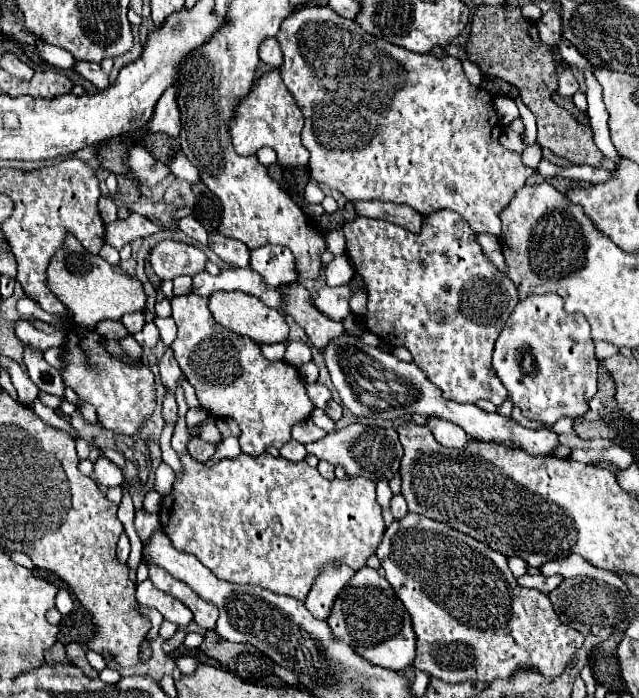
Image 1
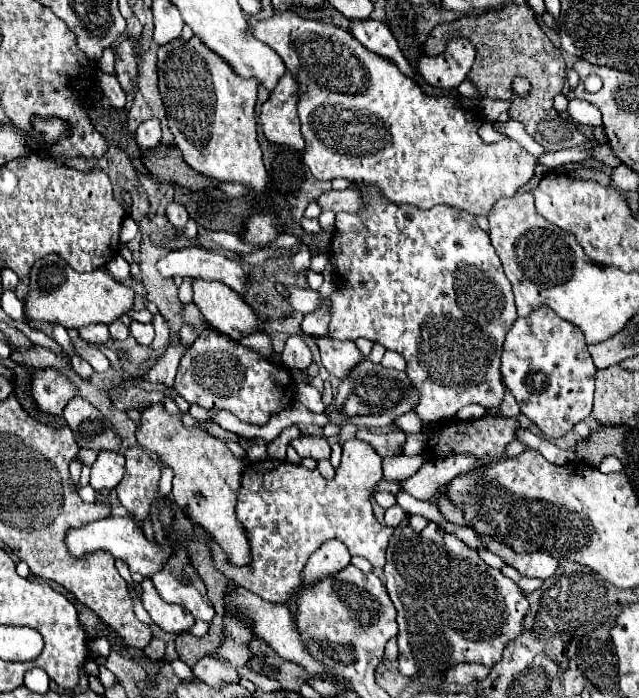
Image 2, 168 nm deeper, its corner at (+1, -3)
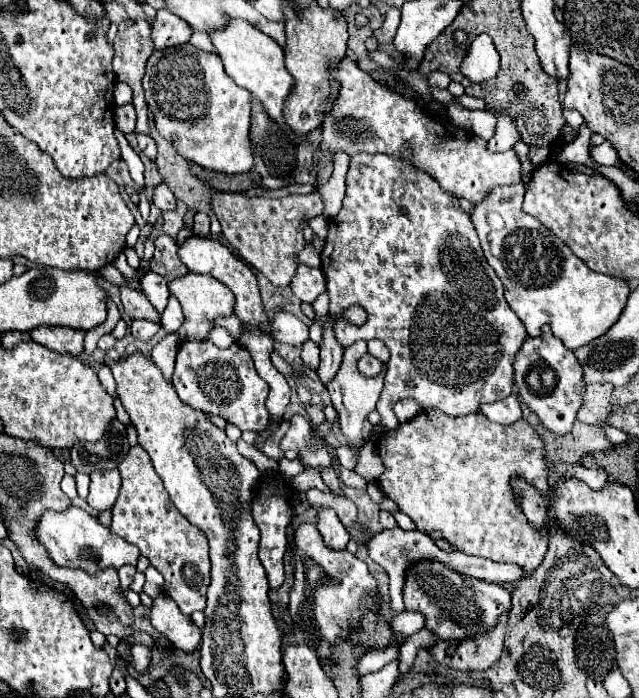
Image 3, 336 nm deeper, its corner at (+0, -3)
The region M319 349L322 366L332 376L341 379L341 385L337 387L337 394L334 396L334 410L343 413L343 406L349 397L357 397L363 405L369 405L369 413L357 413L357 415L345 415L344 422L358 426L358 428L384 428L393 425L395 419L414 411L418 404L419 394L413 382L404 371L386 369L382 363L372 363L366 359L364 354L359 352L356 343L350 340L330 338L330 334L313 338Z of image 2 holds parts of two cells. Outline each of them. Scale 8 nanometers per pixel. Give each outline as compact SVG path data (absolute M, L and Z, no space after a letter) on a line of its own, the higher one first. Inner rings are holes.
M328 334L313 338L313 341L319 349L322 366L332 376L341 380L365 358L364 354L359 352L356 343L350 340L333 339Z
M363 358L357 363L353 370L341 380L341 385L337 387L337 394L334 396L334 410L343 413L343 406L349 397L357 397L363 405L369 405L369 413L357 413L357 415L345 415L344 422L358 426L358 428L384 428L393 425L395 419L414 411L418 404L419 394L413 382L404 371L396 369L386 369L382 363L372 363L370 359Z

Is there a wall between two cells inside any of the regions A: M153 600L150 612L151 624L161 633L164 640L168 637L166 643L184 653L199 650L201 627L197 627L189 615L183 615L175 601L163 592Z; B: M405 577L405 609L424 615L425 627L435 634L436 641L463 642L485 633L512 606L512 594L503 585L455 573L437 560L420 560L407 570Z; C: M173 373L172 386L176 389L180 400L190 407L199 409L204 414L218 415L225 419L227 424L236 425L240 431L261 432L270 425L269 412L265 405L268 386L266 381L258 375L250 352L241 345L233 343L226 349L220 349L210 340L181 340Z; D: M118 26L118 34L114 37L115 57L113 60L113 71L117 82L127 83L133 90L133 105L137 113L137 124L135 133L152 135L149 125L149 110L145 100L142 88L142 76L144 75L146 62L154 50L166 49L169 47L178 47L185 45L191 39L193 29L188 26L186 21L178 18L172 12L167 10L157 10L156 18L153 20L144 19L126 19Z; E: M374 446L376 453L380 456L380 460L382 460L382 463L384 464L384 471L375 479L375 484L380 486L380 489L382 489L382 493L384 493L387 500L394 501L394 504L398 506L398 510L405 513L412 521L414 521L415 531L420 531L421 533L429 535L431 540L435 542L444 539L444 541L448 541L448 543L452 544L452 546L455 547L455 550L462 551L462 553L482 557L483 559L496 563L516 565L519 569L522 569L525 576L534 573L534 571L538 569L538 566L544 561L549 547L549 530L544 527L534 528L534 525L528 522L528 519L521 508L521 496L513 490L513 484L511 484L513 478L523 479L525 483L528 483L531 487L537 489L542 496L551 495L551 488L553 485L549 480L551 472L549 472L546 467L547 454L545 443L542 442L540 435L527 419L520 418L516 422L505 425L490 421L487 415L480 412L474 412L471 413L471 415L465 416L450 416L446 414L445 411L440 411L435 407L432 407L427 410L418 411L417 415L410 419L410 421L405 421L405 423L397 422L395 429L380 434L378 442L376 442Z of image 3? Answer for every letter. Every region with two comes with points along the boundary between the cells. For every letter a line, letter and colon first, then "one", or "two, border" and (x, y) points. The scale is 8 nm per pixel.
A: one
B: one
C: one
D: two, border (150, 21), (150, 37), (155, 49)
E: one

